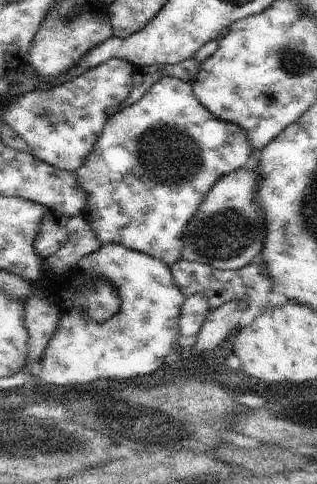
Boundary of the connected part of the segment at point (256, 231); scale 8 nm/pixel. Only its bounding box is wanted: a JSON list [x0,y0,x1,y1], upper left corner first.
[181,163,264,270]

